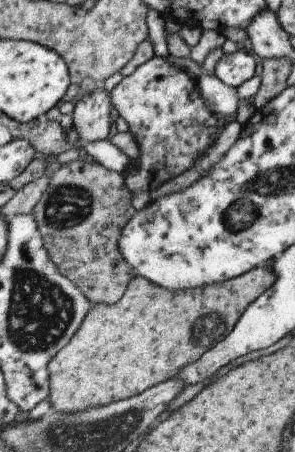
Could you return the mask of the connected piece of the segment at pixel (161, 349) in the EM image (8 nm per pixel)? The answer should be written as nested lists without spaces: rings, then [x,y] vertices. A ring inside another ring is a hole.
[[[256,267],[249,269],[238,277],[227,279],[226,281],[216,283],[216,285],[210,285],[210,287],[196,287],[194,289],[166,291],[166,289],[160,289],[158,285],[153,284],[151,281],[144,279],[143,277],[136,276],[132,278],[126,286],[124,295],[115,304],[94,304],[91,306],[91,310],[86,313],[84,319],[81,321],[79,328],[74,332],[69,342],[59,349],[52,360],[47,363],[47,374],[49,379],[49,394],[47,401],[49,401],[50,407],[56,412],[64,412],[65,414],[70,412],[81,412],[88,408],[95,408],[98,406],[105,406],[112,402],[118,401],[118,399],[126,399],[126,397],[132,397],[132,395],[138,395],[142,391],[146,391],[148,387],[160,383],[160,381],[166,381],[170,377],[174,377],[180,367],[200,359],[200,355],[204,351],[208,351],[214,344],[219,342],[224,336],[228,335],[228,332],[234,327],[236,320],[242,315],[242,312],[251,304],[261,293],[264,293],[268,289],[269,285],[272,285],[273,274],[265,271],[263,267]]]

